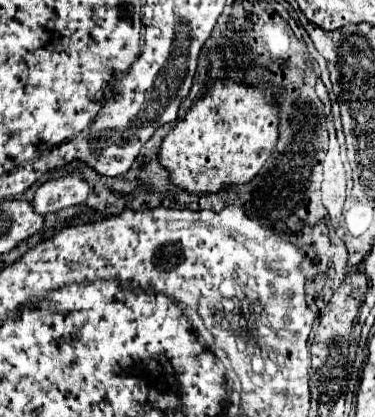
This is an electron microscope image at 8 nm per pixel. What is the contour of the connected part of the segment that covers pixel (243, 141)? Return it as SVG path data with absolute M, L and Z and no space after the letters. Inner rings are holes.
M218 81L214 83L214 91L192 105L186 117L174 125L172 131L166 133L160 149L160 163L170 171L172 183L178 187L200 195L220 191L232 183L250 181L260 167L270 157L278 139L278 111L274 107L270 93L258 93L256 89L244 89L234 81Z

